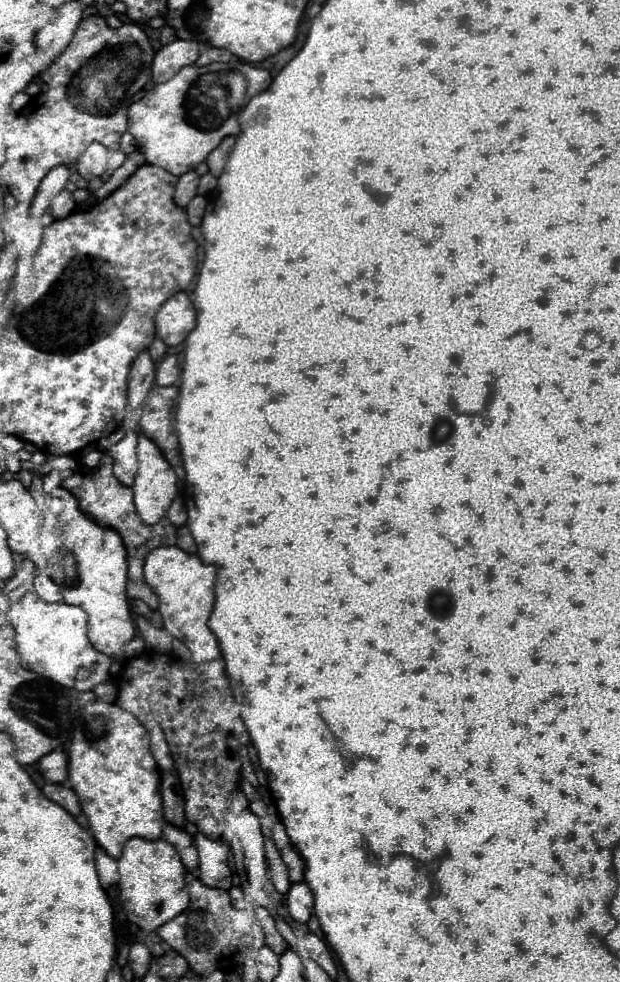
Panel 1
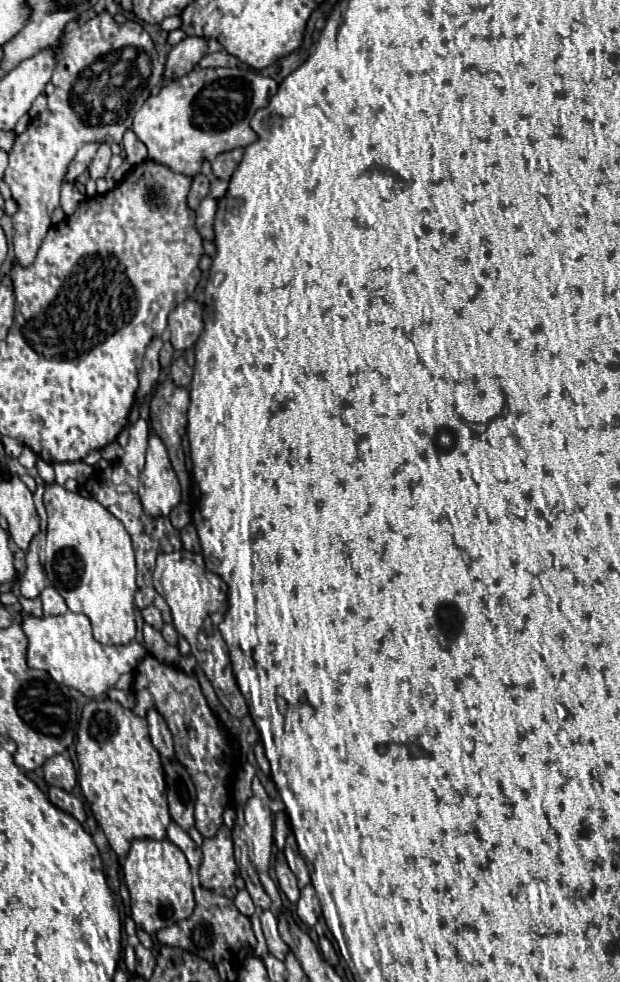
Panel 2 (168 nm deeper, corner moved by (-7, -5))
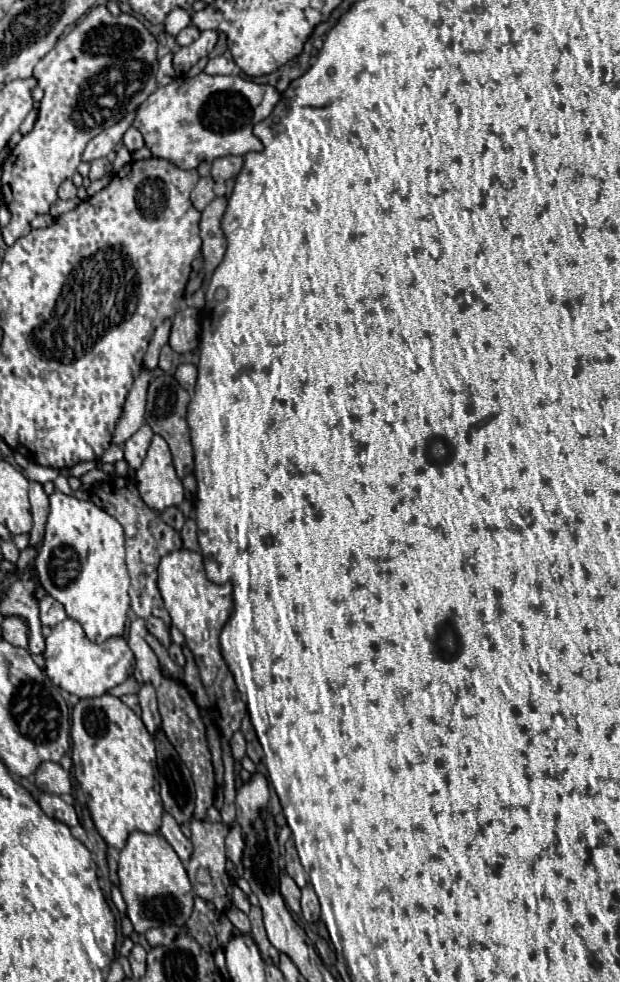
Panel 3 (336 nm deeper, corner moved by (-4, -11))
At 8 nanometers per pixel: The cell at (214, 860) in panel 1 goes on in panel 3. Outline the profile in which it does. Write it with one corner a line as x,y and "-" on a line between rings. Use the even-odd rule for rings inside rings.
191,817
191,843
193,855
187,863
189,881
193,885
193,893
205,901
211,901
219,911
225,911
231,905
231,879
225,871
225,837
227,837
225,823
209,823
197,817

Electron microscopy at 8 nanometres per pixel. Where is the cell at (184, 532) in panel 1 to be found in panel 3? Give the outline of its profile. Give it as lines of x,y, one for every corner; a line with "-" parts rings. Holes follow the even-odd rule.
187,519
183,529
181,529
181,537
183,537
183,547
189,551
199,551
199,543
197,543
197,525
193,519

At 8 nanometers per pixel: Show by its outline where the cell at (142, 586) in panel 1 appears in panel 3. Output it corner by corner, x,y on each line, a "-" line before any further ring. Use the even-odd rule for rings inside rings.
115,481
107,487
95,487
93,493
89,495
89,499
103,507
111,517
115,517
123,529
125,529
125,545
127,545
127,569
131,575
131,589
129,589
129,597
131,597
131,609
135,611
137,617
159,617
163,619
167,625
171,625
169,613
163,607
163,599
161,593
157,589
157,565
161,561
161,557
177,551
181,547
181,537
175,529
171,529
169,525
165,525
159,517
159,513
155,509
149,509
143,499
139,497
139,491
135,487
125,487
125,485
117,485

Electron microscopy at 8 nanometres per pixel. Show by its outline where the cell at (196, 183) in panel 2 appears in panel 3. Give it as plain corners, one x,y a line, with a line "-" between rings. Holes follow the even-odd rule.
201,177
199,183
195,185
195,189
191,193
191,203
195,205
197,211
203,211
215,199
213,185
215,185
215,181
211,177

